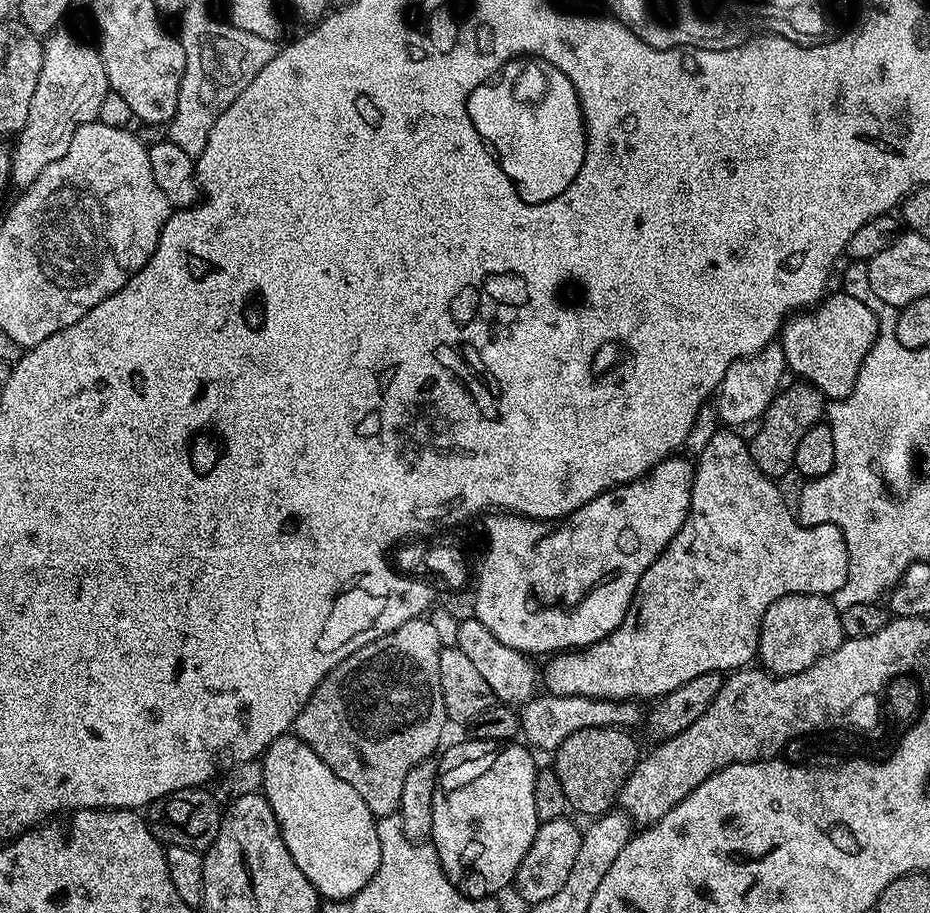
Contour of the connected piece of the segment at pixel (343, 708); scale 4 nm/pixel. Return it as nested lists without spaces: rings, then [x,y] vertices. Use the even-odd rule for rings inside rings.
[[[417,618],[398,626],[382,638],[362,646],[343,660],[304,704],[294,725],[294,735],[306,742],[342,782],[350,782],[358,790],[358,798],[366,802],[373,817],[394,816],[400,811],[402,786],[406,774],[441,747],[444,724],[449,723],[442,698],[442,682],[438,678],[438,658],[442,641],[440,632],[428,621]]]

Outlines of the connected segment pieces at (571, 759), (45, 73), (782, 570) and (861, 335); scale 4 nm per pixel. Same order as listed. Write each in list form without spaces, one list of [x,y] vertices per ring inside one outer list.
[[[619,727],[578,730],[554,751],[554,770],[558,774],[558,782],[562,782],[569,805],[587,818],[603,816],[613,807],[620,795],[620,787],[640,759],[641,749],[636,749],[636,740],[630,733]]]
[[[64,30],[57,31],[47,37],[44,46],[44,61],[42,74],[38,74],[38,90],[34,90],[34,98],[30,98],[30,114],[26,118],[26,126],[15,137],[16,149],[11,149],[13,185],[17,184],[20,190],[28,188],[50,166],[50,162],[58,162],[66,150],[70,150],[70,138],[74,138],[74,130],[83,124],[91,124],[97,119],[99,106],[108,92],[108,79],[104,63],[99,51],[72,36],[67,36]]]
[[[716,438],[710,439],[706,448],[702,450],[694,464],[694,475],[692,477],[692,501],[688,507],[688,517],[686,522],[678,530],[678,534],[668,543],[662,555],[645,570],[642,578],[638,582],[636,592],[632,596],[632,604],[628,608],[628,613],[624,616],[624,621],[618,627],[612,629],[612,633],[604,640],[596,644],[590,644],[586,648],[579,650],[565,650],[553,655],[552,660],[545,668],[542,668],[542,684],[549,693],[556,696],[585,696],[590,699],[619,700],[647,702],[655,701],[657,698],[672,692],[678,686],[698,678],[698,674],[707,672],[718,672],[721,674],[731,673],[753,663],[756,656],[756,643],[760,637],[760,622],[766,610],[774,601],[783,596],[789,596],[795,592],[805,590],[835,590],[841,588],[846,582],[848,573],[848,551],[846,550],[846,540],[833,524],[801,524],[796,519],[793,509],[784,505],[784,500],[780,497],[780,492],[775,488],[773,481],[769,477],[757,475],[756,484],[752,484],[748,489],[727,488],[724,484],[748,484],[752,480],[754,473],[751,455],[737,456],[735,448],[722,446],[721,441]]]
[[[825,295],[811,310],[793,315],[778,336],[787,367],[828,398],[843,398],[852,393],[858,370],[880,334],[876,315],[861,300],[839,295]]]

